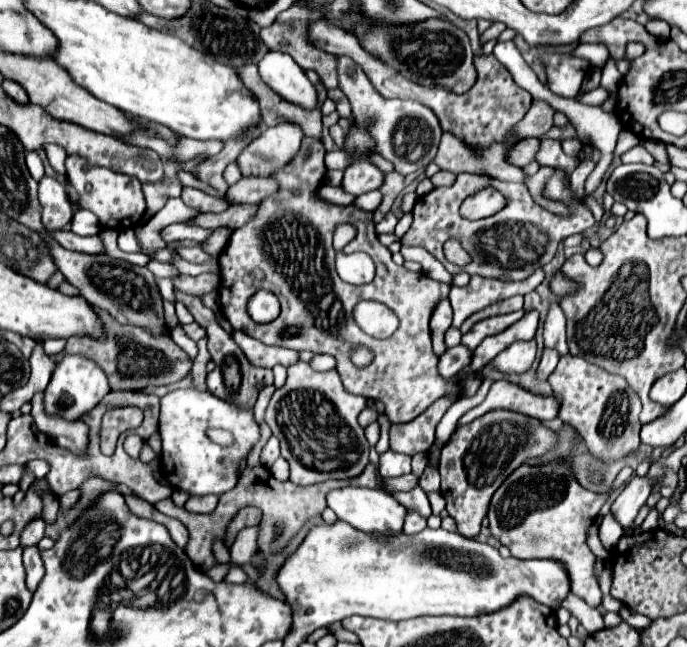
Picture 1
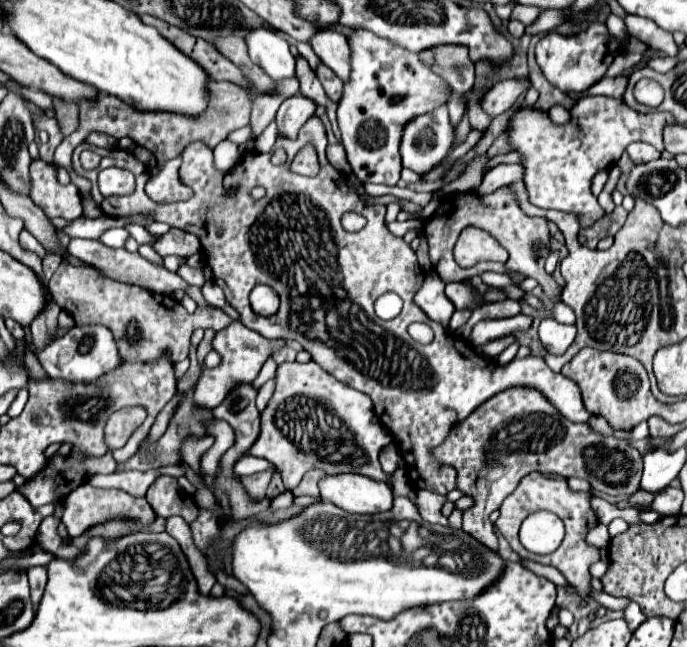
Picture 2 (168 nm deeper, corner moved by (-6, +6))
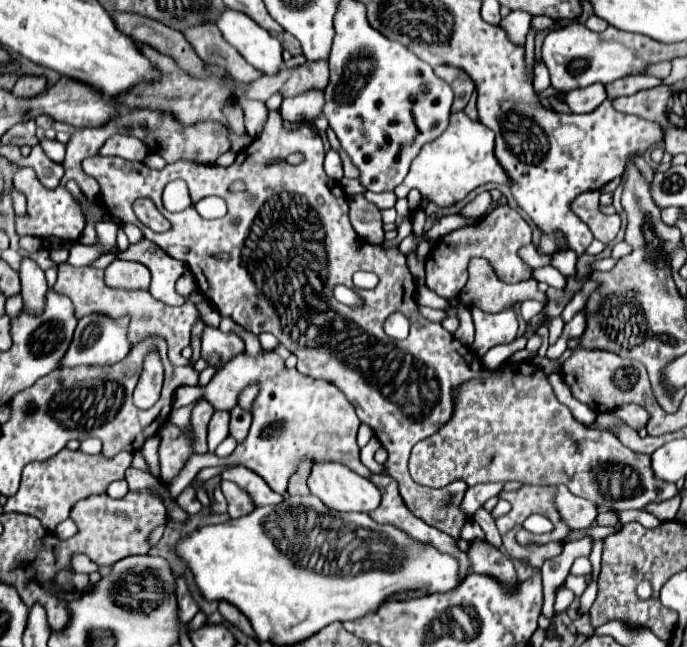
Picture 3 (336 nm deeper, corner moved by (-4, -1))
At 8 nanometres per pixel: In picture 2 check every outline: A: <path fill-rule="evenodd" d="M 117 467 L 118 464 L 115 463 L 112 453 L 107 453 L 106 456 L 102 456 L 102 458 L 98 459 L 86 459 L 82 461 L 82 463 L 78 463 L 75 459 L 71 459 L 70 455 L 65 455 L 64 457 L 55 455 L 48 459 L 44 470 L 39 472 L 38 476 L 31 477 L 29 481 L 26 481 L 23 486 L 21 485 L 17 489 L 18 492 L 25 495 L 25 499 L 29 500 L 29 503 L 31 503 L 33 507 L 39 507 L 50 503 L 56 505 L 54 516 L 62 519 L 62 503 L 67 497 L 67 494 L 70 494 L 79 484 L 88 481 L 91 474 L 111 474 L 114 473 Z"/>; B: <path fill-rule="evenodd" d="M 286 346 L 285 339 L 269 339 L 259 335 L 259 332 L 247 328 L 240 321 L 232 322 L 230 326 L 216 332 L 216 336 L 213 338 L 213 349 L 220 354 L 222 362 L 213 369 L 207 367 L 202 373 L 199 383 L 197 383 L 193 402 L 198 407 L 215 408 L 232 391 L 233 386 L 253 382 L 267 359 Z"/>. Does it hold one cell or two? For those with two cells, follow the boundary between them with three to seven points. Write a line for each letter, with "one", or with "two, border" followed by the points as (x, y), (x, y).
A: one
B: one

